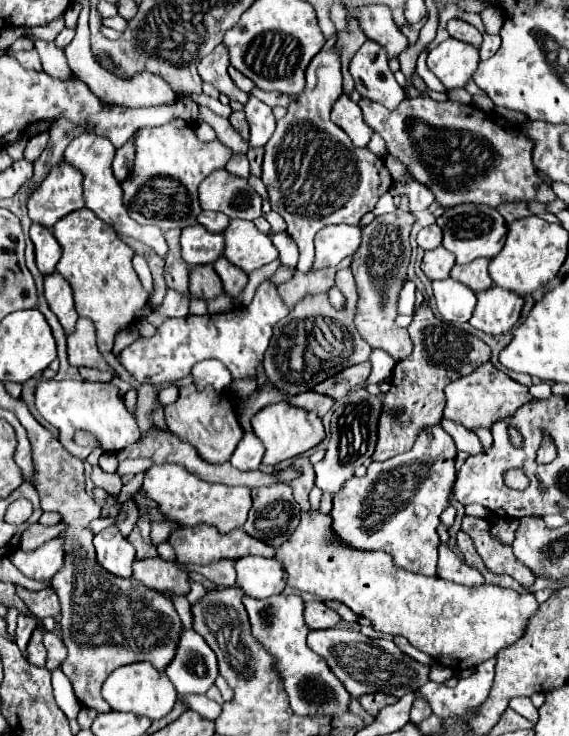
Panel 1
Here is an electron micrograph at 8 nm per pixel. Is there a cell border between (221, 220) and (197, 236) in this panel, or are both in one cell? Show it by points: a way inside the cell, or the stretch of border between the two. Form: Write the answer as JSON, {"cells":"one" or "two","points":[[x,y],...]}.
{"cells":"two","points":[[198,222],[201,225],[203,225],[204,228],[207,228],[209,231],[212,231],[213,233],[223,234]]}

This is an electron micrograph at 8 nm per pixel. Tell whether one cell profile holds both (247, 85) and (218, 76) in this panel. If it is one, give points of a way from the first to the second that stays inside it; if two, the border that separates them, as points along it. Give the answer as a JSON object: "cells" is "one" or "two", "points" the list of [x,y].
{"cells":"two","points":[[230,66],[228,68],[228,72],[231,76],[231,79],[233,79],[233,81],[239,86],[239,89],[241,91],[250,94]]}

